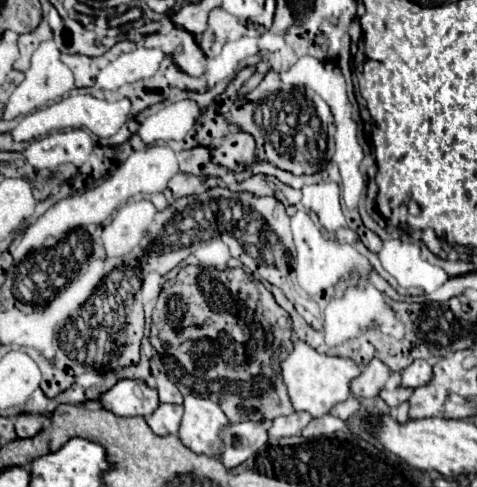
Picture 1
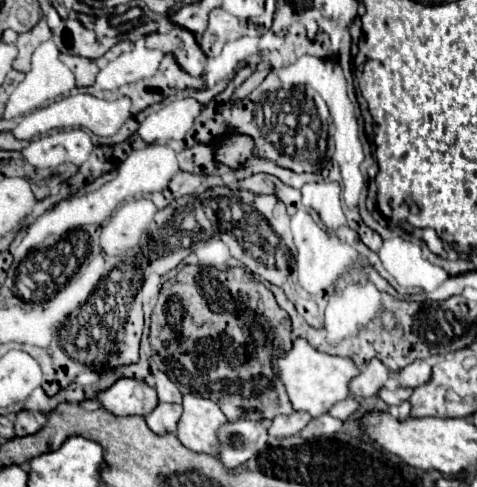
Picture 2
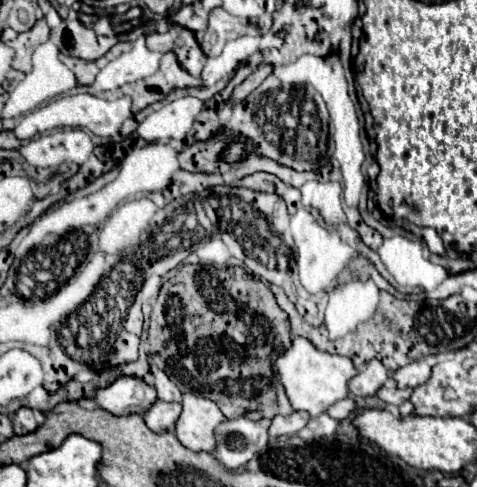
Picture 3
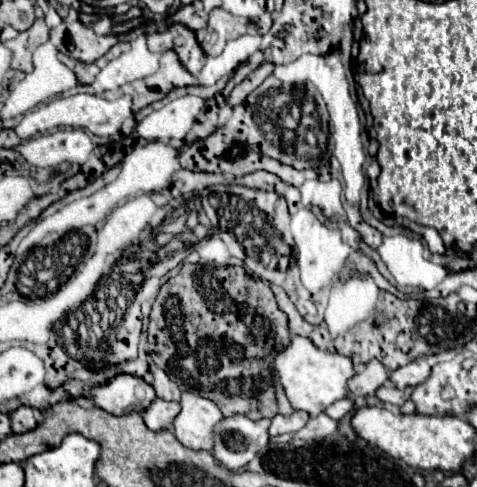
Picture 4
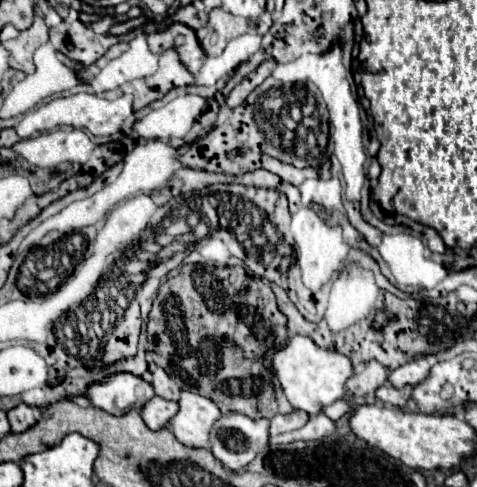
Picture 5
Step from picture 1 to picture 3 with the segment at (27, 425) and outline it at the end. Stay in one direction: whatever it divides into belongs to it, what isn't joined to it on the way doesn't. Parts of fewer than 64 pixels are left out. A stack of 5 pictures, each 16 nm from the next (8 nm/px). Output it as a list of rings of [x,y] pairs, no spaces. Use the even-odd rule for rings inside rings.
[[[20,408],[16,414],[14,414],[14,432],[18,436],[24,436],[28,432],[36,432],[36,428],[40,428],[40,424],[44,422],[44,416],[36,418],[36,414],[28,408]]]

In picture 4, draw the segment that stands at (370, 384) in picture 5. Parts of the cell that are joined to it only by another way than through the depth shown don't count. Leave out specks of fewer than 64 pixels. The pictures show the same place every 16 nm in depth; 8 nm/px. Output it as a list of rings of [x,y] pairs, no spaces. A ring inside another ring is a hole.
[[[370,360],[362,372],[348,380],[348,388],[354,396],[370,396],[388,380],[388,376],[388,368],[384,368],[378,360]]]

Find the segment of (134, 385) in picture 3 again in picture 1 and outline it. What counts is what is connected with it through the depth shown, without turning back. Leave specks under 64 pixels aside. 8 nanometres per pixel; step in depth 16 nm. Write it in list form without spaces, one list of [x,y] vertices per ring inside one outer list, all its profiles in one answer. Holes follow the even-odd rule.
[[[122,380],[112,390],[102,394],[100,402],[116,416],[142,416],[148,418],[158,406],[158,392],[140,380]]]

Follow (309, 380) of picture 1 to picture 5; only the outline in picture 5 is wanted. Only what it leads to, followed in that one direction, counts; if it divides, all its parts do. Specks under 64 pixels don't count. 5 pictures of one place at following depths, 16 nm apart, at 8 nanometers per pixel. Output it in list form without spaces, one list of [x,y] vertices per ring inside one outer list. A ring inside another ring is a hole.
[[[298,334],[292,336],[288,344],[274,354],[272,370],[280,380],[292,408],[304,410],[310,416],[318,416],[328,404],[342,400],[346,394],[346,380],[354,374],[352,362],[346,356],[318,348],[310,338]]]

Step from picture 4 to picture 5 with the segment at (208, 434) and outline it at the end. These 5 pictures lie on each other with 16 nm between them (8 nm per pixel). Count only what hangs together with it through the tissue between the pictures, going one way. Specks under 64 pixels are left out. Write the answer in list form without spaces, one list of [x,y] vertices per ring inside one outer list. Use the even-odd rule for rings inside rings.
[[[182,392],[180,412],[172,418],[172,432],[190,448],[210,450],[210,430],[212,424],[222,416],[218,406],[194,392]]]

